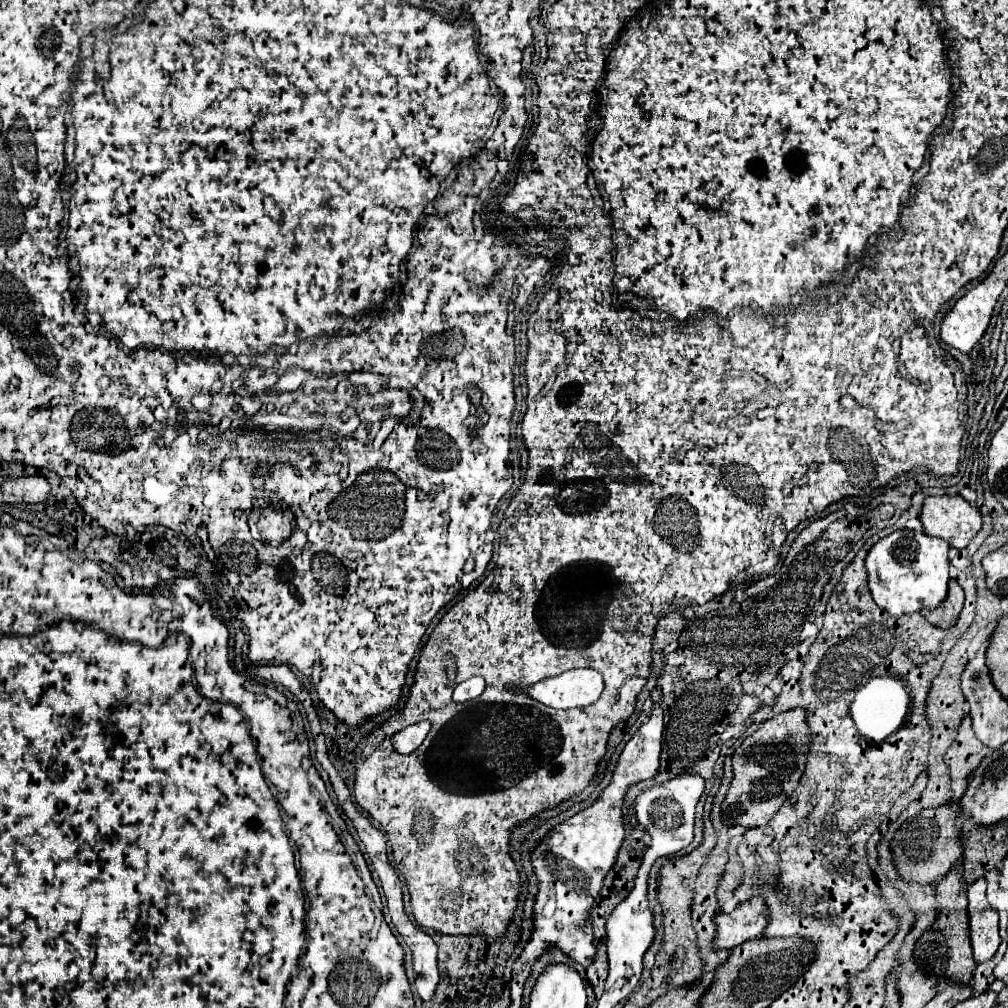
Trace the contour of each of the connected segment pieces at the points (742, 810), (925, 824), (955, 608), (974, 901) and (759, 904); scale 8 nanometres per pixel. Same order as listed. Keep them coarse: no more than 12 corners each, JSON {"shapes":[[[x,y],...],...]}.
{"shapes":[[[803,708],[733,754],[723,822],[767,824],[795,792],[813,738]],[[959,804],[927,808],[893,840],[907,882],[959,864]],[[951,580],[947,600],[925,612],[935,628],[947,630],[963,610],[963,590]],[[987,880],[969,886],[969,924],[975,962],[1001,944],[999,916],[987,904]],[[755,896],[717,916],[717,948],[763,936],[767,908]]]}

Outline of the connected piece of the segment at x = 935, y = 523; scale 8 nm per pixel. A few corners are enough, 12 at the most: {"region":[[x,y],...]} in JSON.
{"region":[[929,496],[925,534],[965,548],[981,512],[961,496]]}

